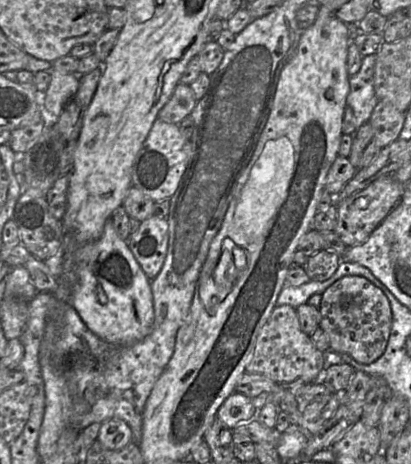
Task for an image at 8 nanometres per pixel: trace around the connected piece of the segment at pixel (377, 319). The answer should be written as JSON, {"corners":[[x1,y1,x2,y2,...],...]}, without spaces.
{"corners":[[344,276,322,293,320,327,329,340,329,349,351,356,361,364,376,361,385,351,392,327,392,311,386,295,361,276]]}

